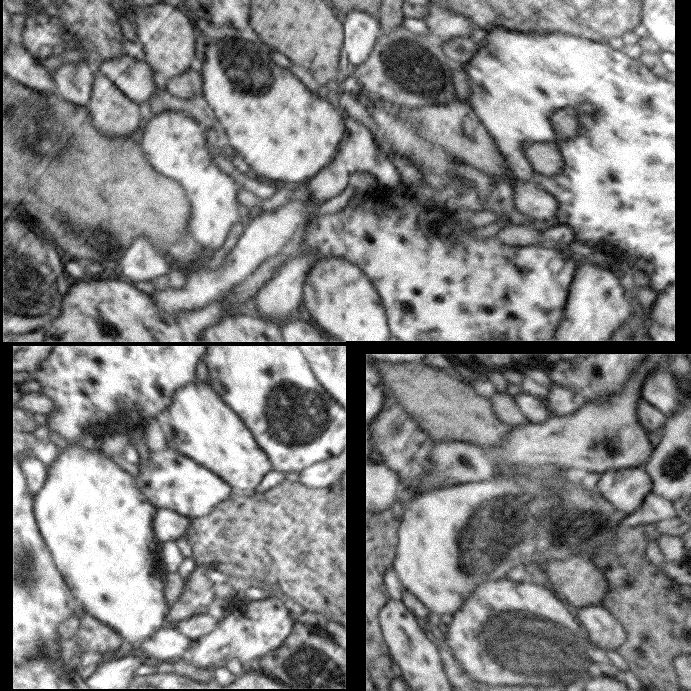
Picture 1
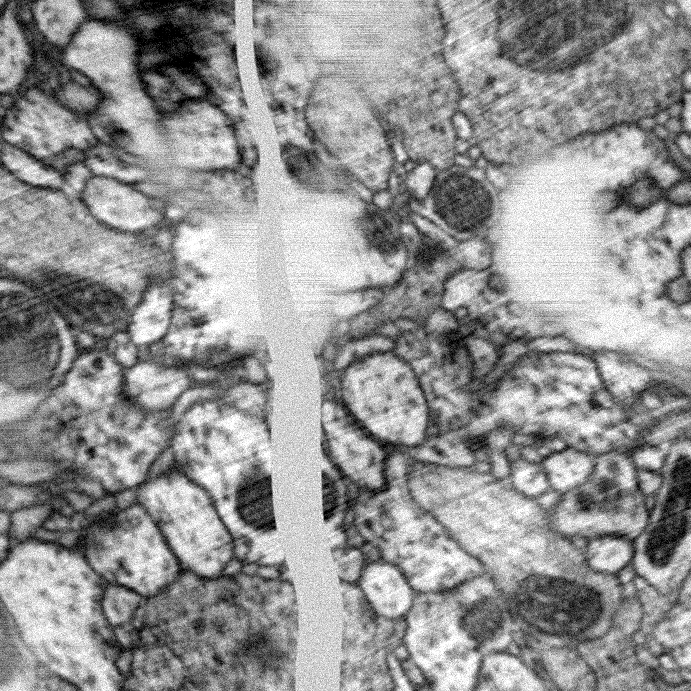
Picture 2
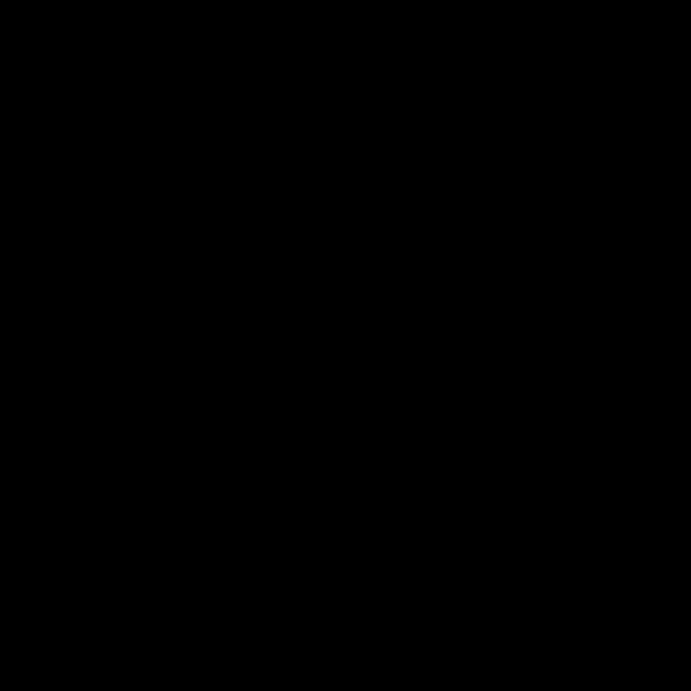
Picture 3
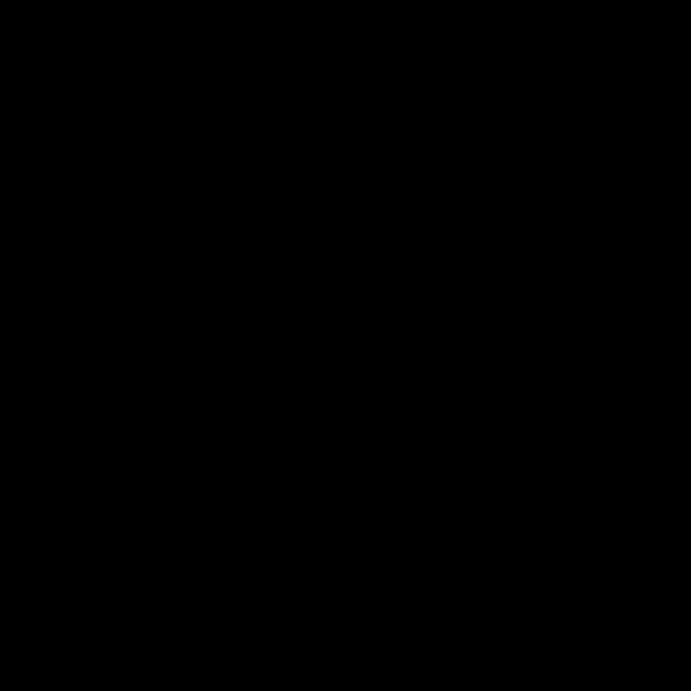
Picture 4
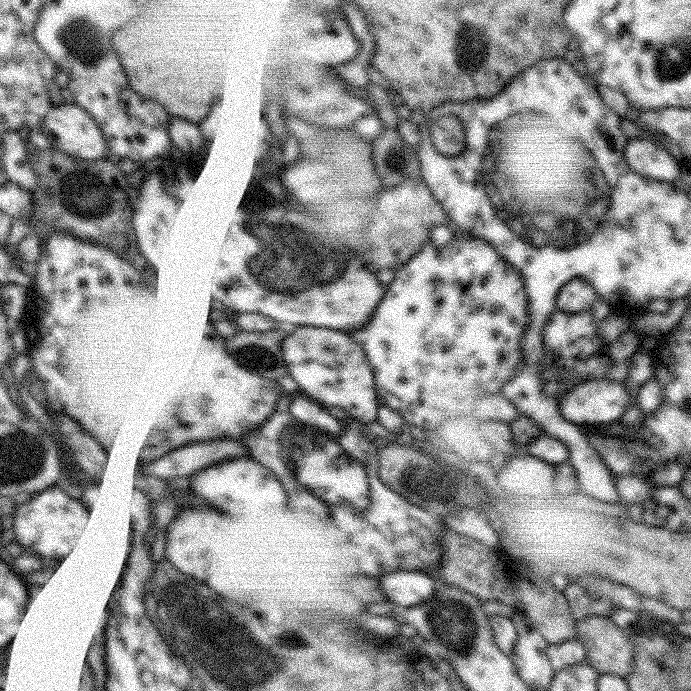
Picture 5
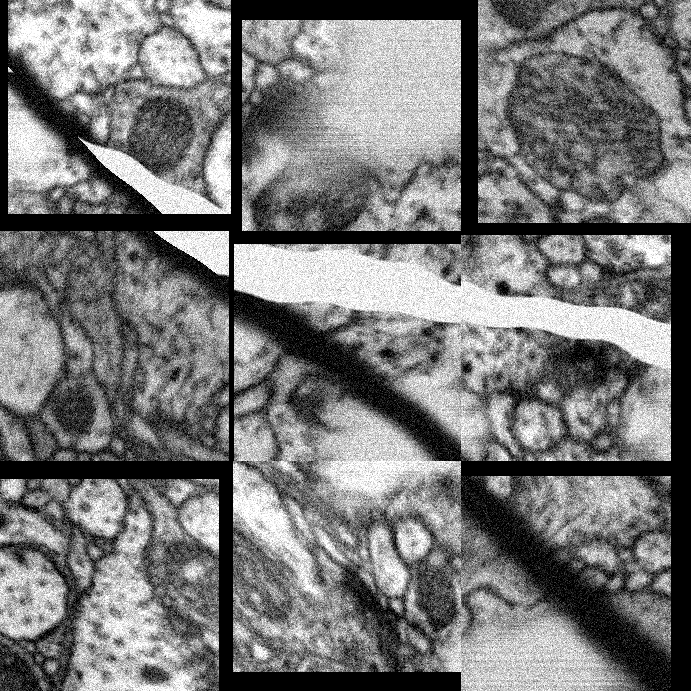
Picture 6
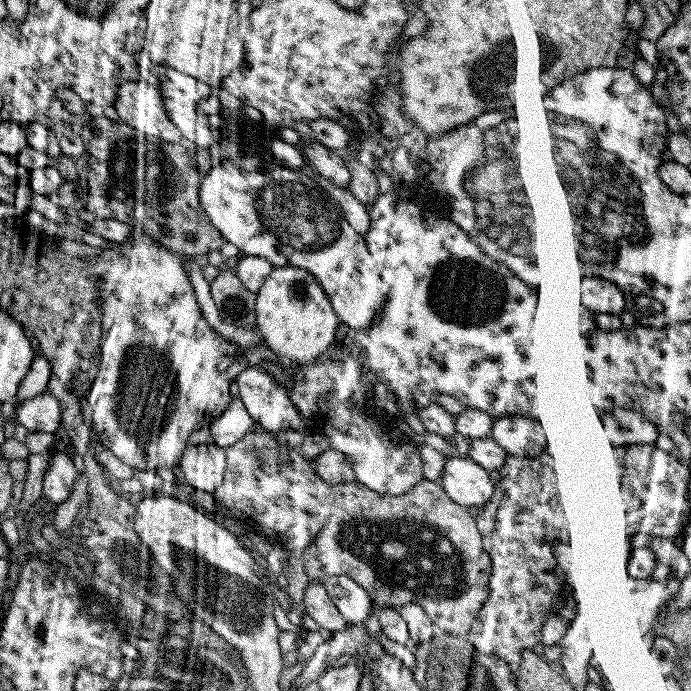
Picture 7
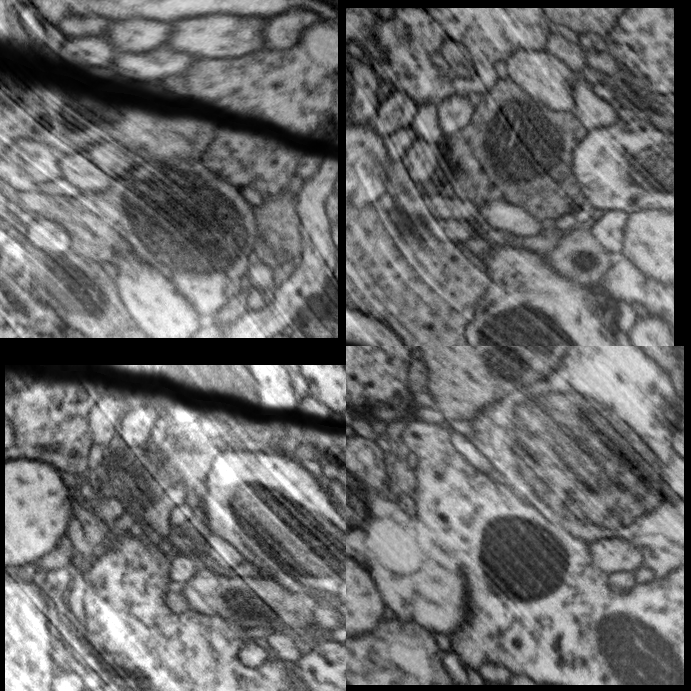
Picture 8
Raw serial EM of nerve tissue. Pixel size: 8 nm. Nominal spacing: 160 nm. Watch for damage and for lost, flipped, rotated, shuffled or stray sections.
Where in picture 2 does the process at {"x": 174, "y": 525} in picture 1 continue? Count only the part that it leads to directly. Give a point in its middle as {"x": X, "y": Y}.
{"x": 119, "y": 605}

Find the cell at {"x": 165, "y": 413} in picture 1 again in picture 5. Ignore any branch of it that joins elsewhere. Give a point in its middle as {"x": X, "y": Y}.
{"x": 198, "y": 543}

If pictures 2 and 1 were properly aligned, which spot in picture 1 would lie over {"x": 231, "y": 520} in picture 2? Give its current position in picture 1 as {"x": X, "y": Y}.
{"x": 262, "y": 445}

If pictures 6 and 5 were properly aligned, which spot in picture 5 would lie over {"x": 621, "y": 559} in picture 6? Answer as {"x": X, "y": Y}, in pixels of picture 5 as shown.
{"x": 683, "y": 505}

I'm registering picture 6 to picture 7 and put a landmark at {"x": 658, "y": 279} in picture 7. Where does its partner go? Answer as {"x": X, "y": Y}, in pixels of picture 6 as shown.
{"x": 670, "y": 206}

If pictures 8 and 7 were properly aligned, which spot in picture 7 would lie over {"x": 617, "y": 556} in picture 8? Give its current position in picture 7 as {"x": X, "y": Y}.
{"x": 606, "y": 286}

